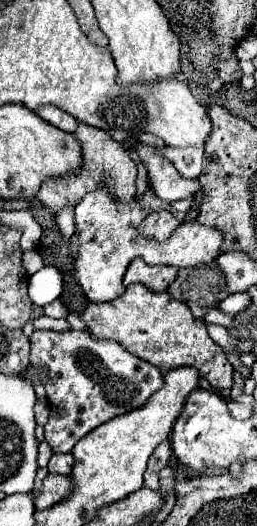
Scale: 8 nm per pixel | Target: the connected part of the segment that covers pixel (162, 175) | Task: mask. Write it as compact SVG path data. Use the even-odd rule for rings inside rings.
M139 145L139 147L135 147L135 151L139 153L141 161L145 163L147 171L149 171L151 189L155 191L155 195L161 201L173 203L177 199L193 197L199 191L201 183L197 179L181 177L177 173L177 169L173 167L173 163L169 159L165 159L161 153L157 153L155 147Z

